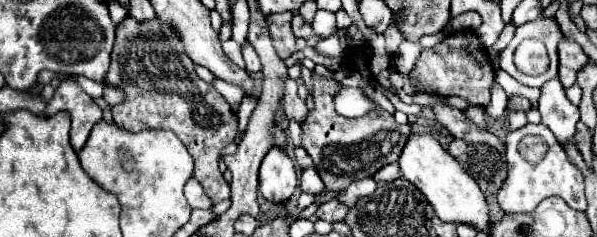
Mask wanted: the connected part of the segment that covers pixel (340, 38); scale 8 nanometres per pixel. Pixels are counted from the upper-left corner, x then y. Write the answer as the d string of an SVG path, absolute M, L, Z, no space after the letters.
M335 31L329 39L317 41L313 49L315 49L319 55L325 55L325 57L341 57L343 51L347 49L347 37L345 37L345 33Z

